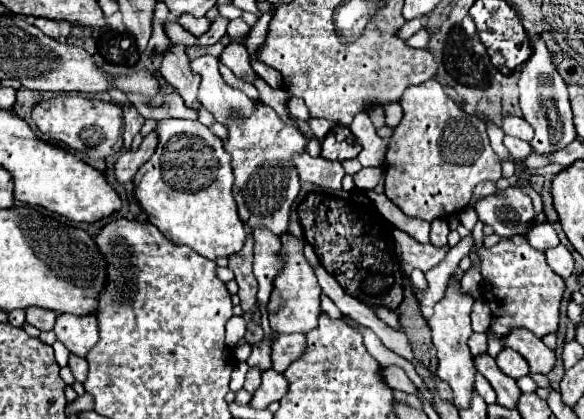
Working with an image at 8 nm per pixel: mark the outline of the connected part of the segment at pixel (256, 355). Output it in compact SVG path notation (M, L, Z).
M271 333L269 337L265 337L259 343L255 343L253 351L251 351L249 359L247 359L247 363L251 367L261 369L261 373L265 373L267 369L271 369L271 345L273 345L275 339L277 339L277 333Z

